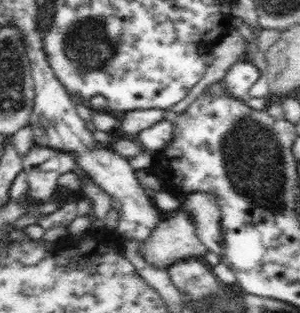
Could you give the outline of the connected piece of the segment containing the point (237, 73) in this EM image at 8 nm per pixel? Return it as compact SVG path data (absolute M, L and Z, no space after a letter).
M246 59L236 62L220 82L223 82L225 90L231 96L246 101L250 98L250 90L258 84L258 78L260 78L258 67Z

